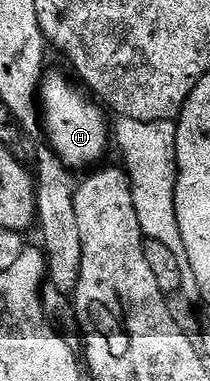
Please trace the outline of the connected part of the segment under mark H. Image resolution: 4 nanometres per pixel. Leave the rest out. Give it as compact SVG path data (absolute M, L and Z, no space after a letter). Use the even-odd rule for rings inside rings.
M46 72L41 79L39 113L43 118L43 133L45 129L50 143L53 144L50 145L52 152L57 154L58 159L71 171L85 168L88 170L104 162L101 160L104 159L109 145L111 147L111 121L105 118L106 110L96 100L90 99L74 85L61 73Z

